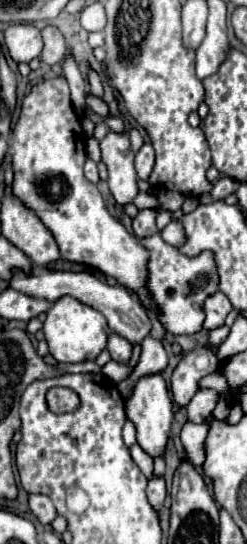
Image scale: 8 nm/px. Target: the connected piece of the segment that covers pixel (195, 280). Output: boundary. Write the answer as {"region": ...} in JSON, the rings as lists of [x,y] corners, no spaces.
{"region":[[[153,234],[141,244],[149,250],[151,260],[149,260],[149,292],[159,306],[159,320],[163,328],[171,334],[195,334],[203,328],[205,320],[205,298],[213,296],[219,290],[219,274],[217,274],[217,264],[213,252],[205,250],[199,256],[185,256],[181,254],[175,246],[169,246],[163,242],[161,234]]]}

